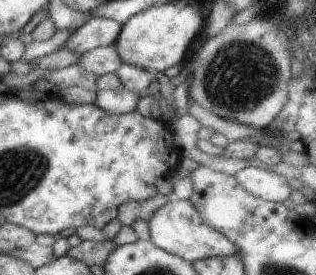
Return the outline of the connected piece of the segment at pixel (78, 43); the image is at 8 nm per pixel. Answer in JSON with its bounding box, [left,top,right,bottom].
[64,18,122,57]

